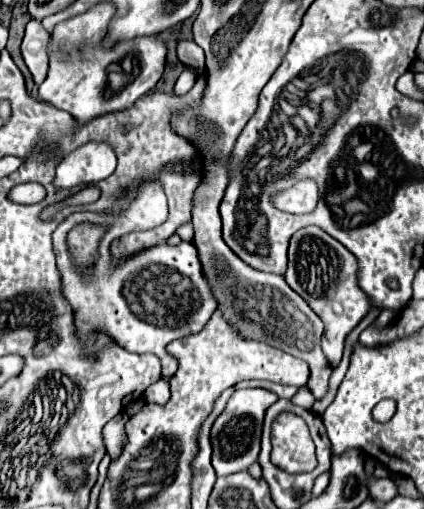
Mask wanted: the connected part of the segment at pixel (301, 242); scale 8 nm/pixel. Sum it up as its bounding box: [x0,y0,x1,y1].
[285,228,371,368]

